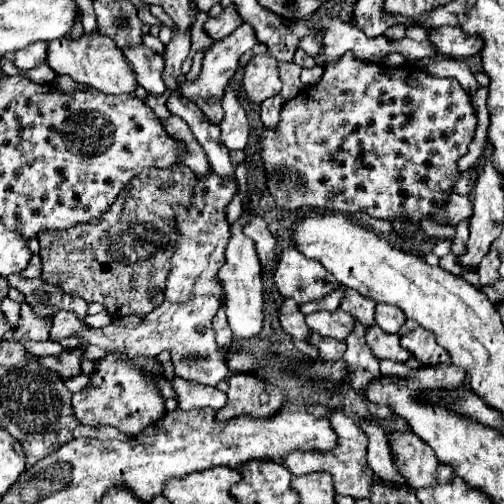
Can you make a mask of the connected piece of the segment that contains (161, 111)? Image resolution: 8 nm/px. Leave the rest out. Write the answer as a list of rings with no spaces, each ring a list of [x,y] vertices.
[[[167,89],[162,95],[160,96],[153,96],[148,95],[144,102],[151,107],[154,111],[156,116],[160,119],[166,119],[170,116],[170,112],[166,106],[166,101],[168,100],[169,96],[171,95],[172,91]]]

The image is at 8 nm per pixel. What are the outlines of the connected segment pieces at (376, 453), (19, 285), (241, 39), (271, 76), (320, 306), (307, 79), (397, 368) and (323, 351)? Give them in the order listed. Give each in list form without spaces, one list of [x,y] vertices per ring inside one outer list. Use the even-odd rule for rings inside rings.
[[[364,420],[360,422],[360,428],[368,436],[368,466],[372,468],[372,472],[388,484],[404,484],[404,478],[400,476],[400,472],[396,472],[396,466],[392,464],[392,454],[384,428],[376,420]]]
[[[12,274],[8,276],[8,286],[24,294],[26,304],[32,308],[36,316],[44,318],[44,316],[54,316],[56,310],[70,310],[80,320],[86,318],[88,304],[84,298],[64,292],[56,284],[46,284],[42,278],[28,280],[20,274]]]
[[[240,24],[236,32],[228,34],[222,40],[212,42],[212,46],[204,52],[202,72],[198,80],[183,82],[179,91],[186,98],[222,98],[224,88],[238,68],[238,60],[246,50],[252,50],[256,44],[256,34],[250,24]]]
[[[256,54],[244,68],[244,90],[250,102],[264,102],[280,92],[282,84],[278,78],[278,60],[270,54]]]
[[[338,288],[338,290],[330,292],[326,298],[318,300],[316,302],[316,310],[330,310],[330,308],[324,308],[324,306],[332,306],[336,310],[340,306],[340,300],[342,300],[342,288]]]
[[[314,66],[314,68],[306,68],[306,70],[302,70],[302,84],[304,86],[312,86],[312,84],[316,84],[318,80],[320,80],[320,76],[322,76],[322,68],[320,66]]]
[[[380,360],[380,372],[384,376],[400,376],[400,378],[404,378],[408,374],[408,366],[400,364],[400,362],[392,362],[392,360]]]
[[[310,332],[308,342],[318,348],[322,360],[334,362],[334,360],[340,360],[344,356],[344,352],[346,352],[346,344],[344,342],[338,342],[338,340],[332,340],[332,338],[324,338],[324,336],[316,334],[316,332]]]

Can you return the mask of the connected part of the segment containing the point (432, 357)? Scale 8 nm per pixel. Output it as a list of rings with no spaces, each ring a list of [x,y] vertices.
[[[416,328],[400,338],[402,348],[406,348],[422,364],[450,364],[448,352],[434,340],[432,332],[426,328]]]

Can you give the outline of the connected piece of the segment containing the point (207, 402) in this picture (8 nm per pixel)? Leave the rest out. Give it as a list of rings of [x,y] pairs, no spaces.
[[[180,376],[172,380],[172,388],[176,392],[178,408],[182,410],[196,410],[196,408],[214,408],[220,410],[226,404],[226,394],[212,386],[192,384]]]

